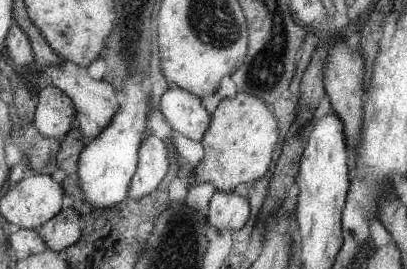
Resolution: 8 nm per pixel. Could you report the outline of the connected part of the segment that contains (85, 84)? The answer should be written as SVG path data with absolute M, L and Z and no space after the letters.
M63 61L61 65L43 67L40 73L45 73L45 75L49 76L51 78L51 86L60 88L76 104L77 119L81 123L79 129L81 129L83 137L88 141L103 133L105 127L112 123L113 118L117 115L117 111L120 110L115 89L105 80L96 79L76 63Z

